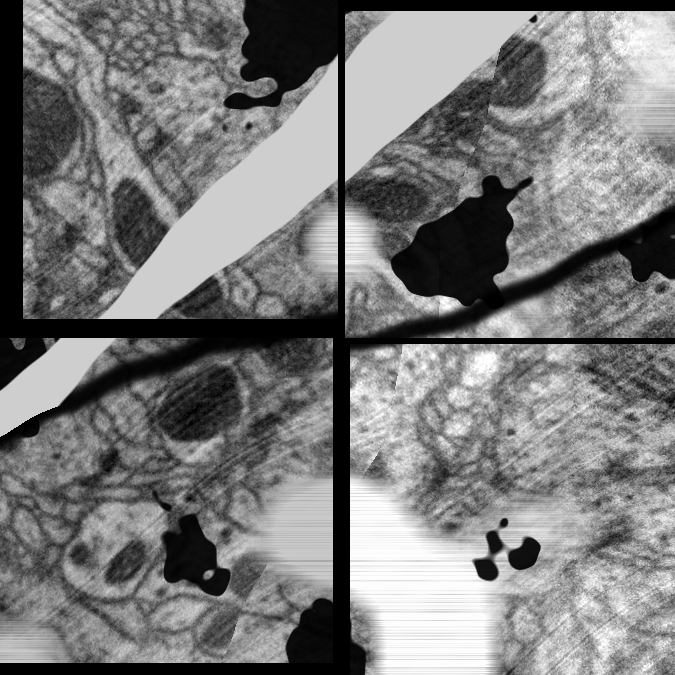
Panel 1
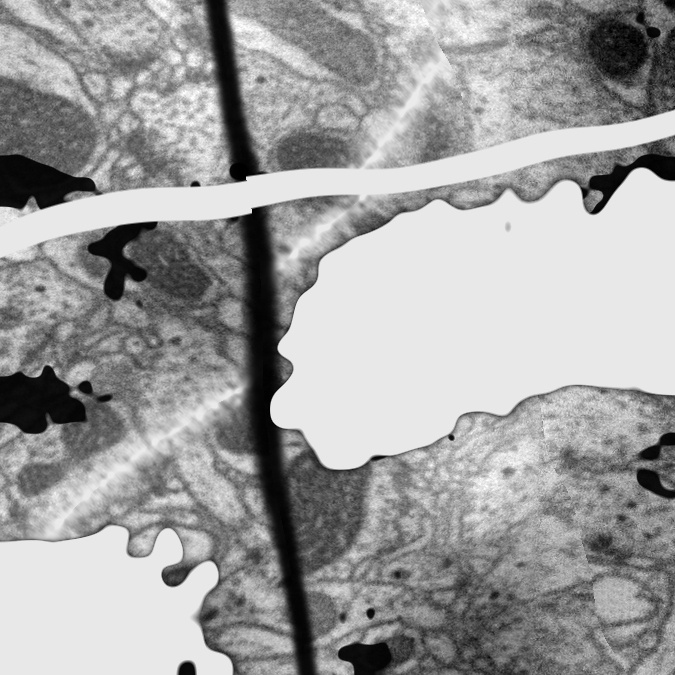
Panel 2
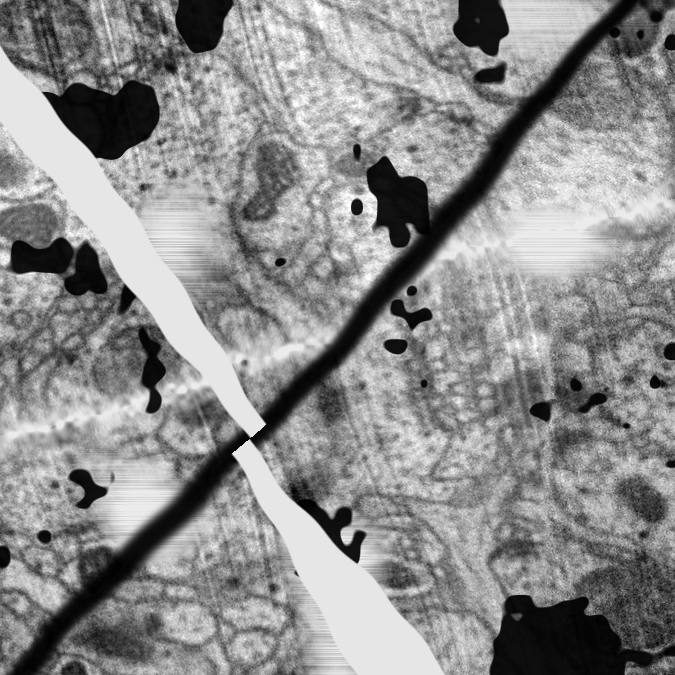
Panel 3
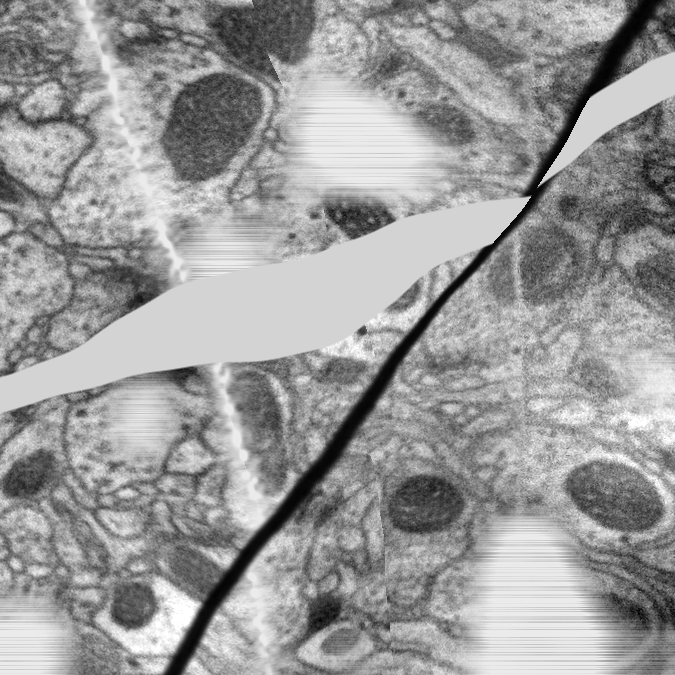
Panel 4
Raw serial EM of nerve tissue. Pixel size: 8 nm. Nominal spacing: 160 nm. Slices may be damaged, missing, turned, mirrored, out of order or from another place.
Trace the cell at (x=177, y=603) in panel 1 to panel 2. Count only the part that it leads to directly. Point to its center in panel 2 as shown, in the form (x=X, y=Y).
(x=243, y=642)

